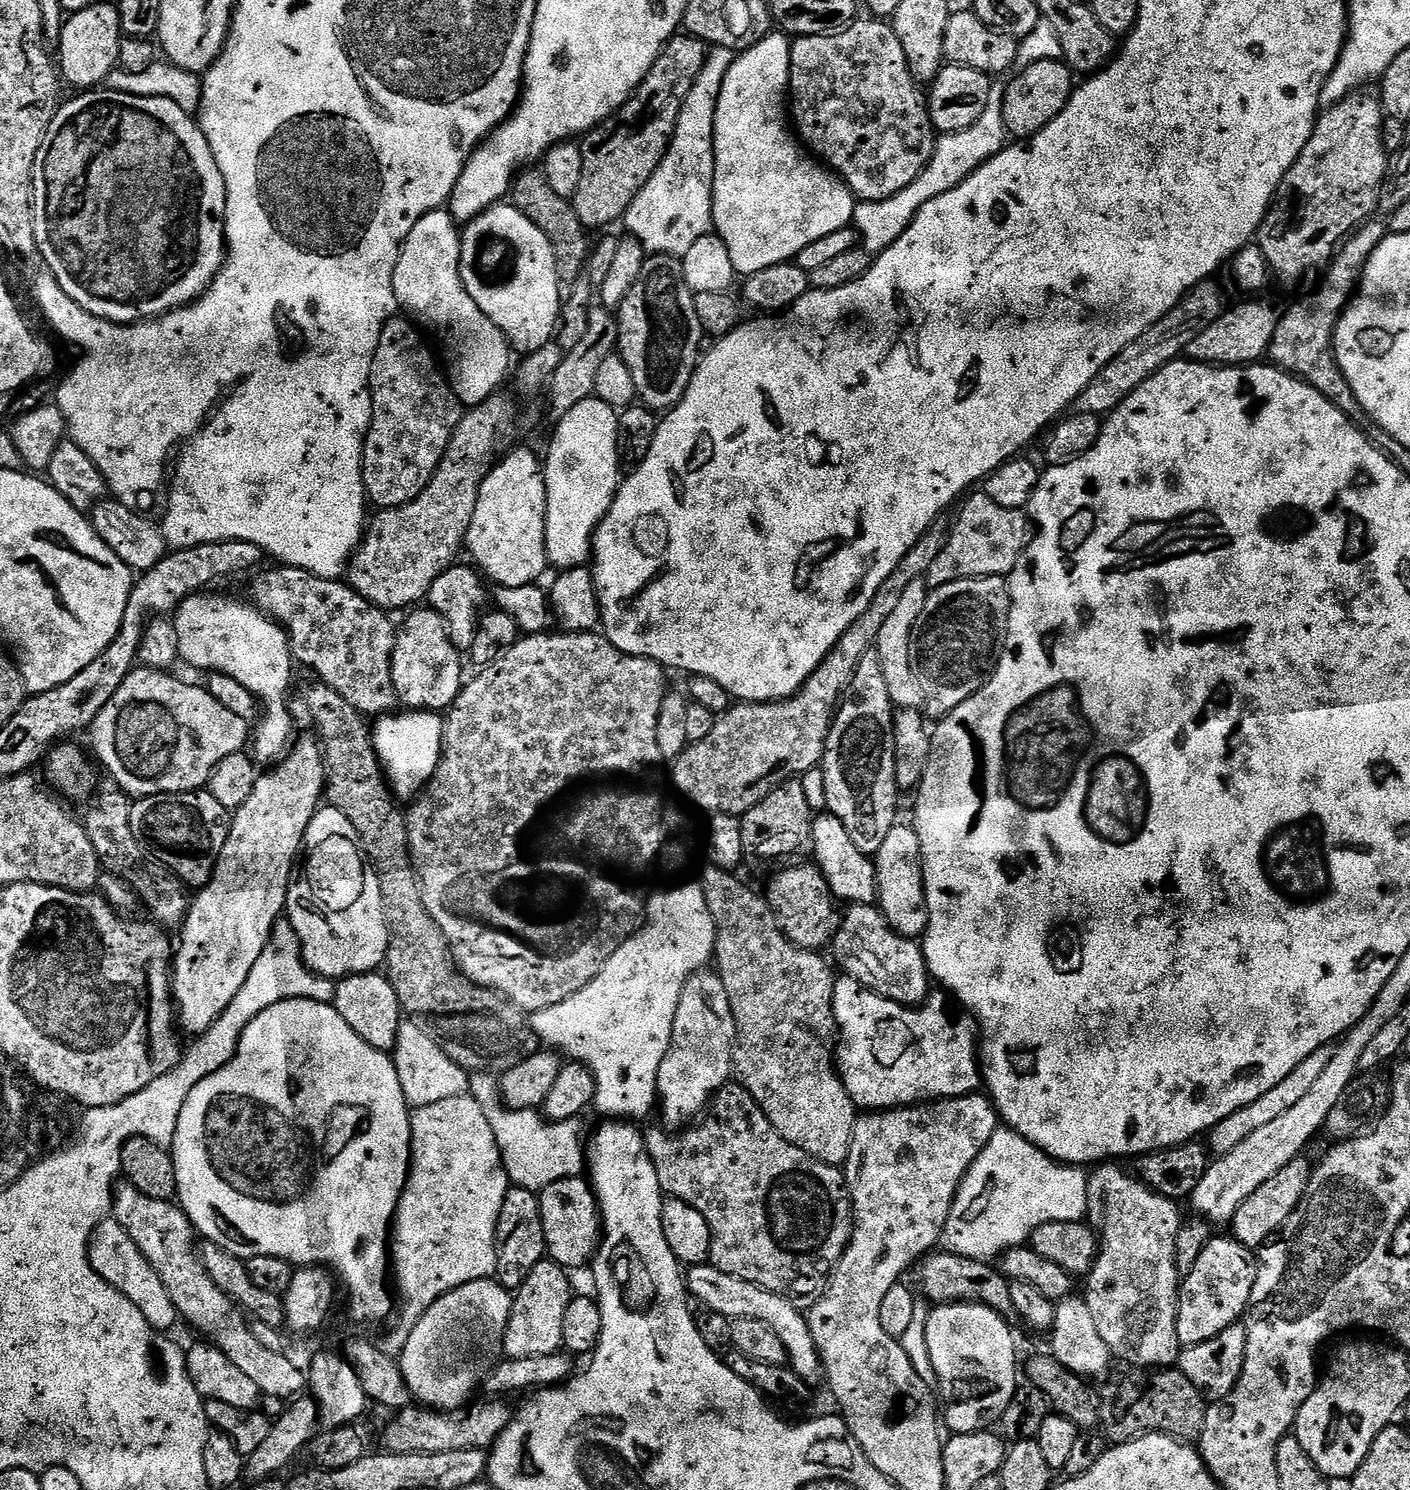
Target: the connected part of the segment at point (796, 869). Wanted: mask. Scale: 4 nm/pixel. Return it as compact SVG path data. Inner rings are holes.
M812 862L785 867L771 877L766 891L768 905L780 923L784 937L798 948L824 950L833 943L838 927L838 912L832 909L834 897L826 878Z

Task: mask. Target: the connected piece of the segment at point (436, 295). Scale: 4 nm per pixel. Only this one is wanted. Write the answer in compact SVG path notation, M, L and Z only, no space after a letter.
M437 210L422 217L418 226L410 230L400 251L398 266L394 266L394 294L401 309L409 308L404 310L411 313L429 333L432 331L436 335L441 348L439 351L446 365L446 375L454 394L465 409L469 409L477 408L491 396L497 395L499 388L496 387L507 376L509 379L510 345L498 330L498 326L494 326L494 322L490 322L490 318L486 318L486 314L478 310L478 302L470 298L462 282L461 235L458 221L452 216L451 211Z

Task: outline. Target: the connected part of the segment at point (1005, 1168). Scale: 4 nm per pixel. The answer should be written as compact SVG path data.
M997 1127L996 1133L982 1154L978 1154L960 1184L950 1218L944 1227L943 1251L971 1260L992 1262L1012 1248L1027 1245L1031 1241L1032 1232L1038 1230L1038 1226L1046 1226L1046 1222L1083 1221L1088 1214L1088 1178L1089 1173L1083 1167L1059 1163L1011 1128Z

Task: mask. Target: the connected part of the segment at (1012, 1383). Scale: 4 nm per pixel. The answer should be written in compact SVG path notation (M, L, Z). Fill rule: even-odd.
M941 1304L929 1311L928 1321L926 1322L926 1346L930 1350L930 1362L934 1362L938 1392L939 1388L941 1392L939 1392L939 1395L942 1397L942 1421L953 1434L958 1432L982 1432L991 1429L993 1427L992 1423L995 1425L1002 1420L1003 1412L1015 1398L1018 1389L1018 1382L1016 1382L1016 1340L1012 1337L1011 1326L1004 1320L1007 1319L1001 1313L981 1304Z

